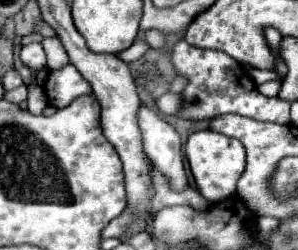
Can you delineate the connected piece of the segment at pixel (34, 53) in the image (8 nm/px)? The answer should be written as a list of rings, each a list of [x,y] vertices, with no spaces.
[[[30,43],[26,47],[22,47],[20,59],[26,67],[30,67],[32,71],[42,71],[46,69],[46,53],[42,49],[40,43]]]

